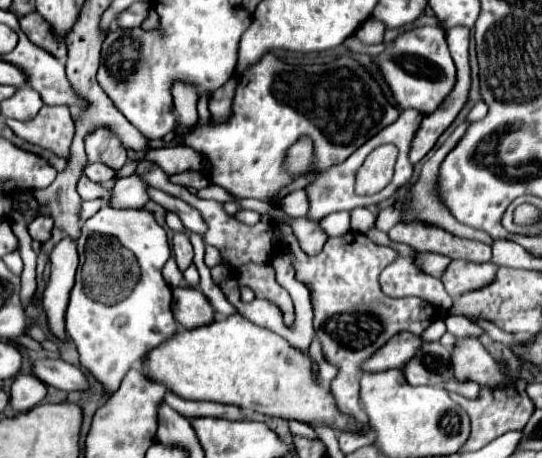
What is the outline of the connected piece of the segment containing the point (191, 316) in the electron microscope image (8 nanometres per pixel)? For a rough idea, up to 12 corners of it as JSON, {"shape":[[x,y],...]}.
{"shape":[[195,287],[173,289],[173,313],[181,327],[215,321],[215,309]]}

